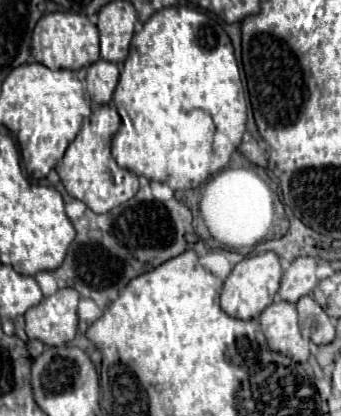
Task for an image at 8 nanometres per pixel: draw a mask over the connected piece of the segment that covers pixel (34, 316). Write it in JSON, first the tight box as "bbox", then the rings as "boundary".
{"bbox":[25,288,77,346],"boundary":[[[61,288],[43,298],[35,308],[25,312],[25,332],[29,340],[41,340],[47,346],[61,346],[75,338],[77,332],[77,302],[75,288]]]}

